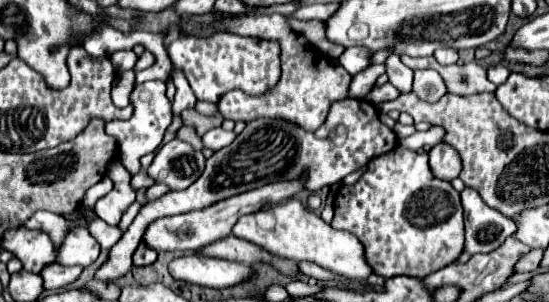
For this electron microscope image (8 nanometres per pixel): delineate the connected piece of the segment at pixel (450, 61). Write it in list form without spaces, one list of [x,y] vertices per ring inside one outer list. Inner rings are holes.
[[[438,49],[434,57],[440,65],[454,65],[458,61],[458,51],[456,49]]]

